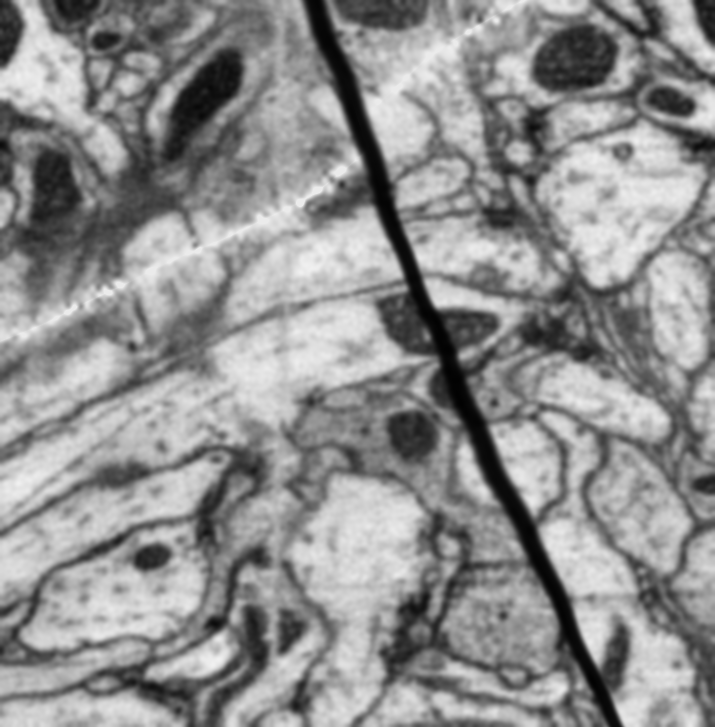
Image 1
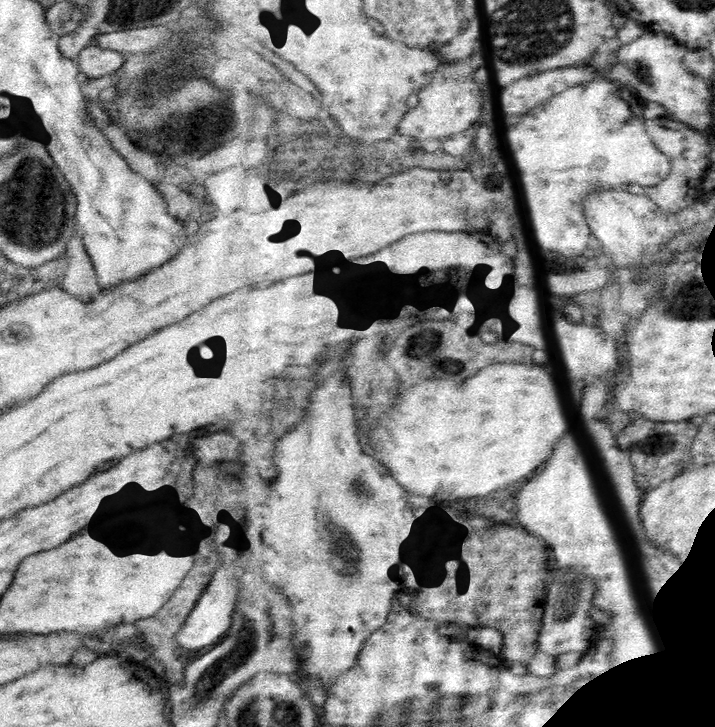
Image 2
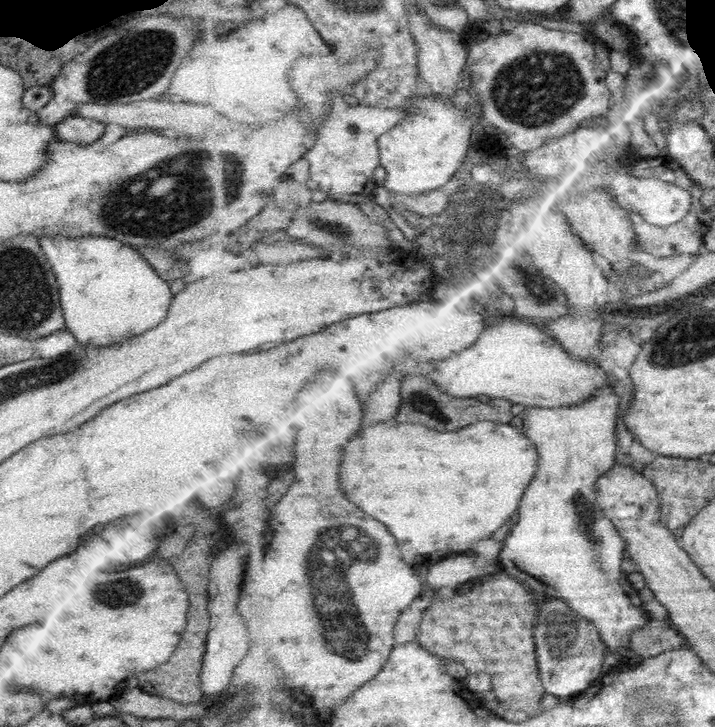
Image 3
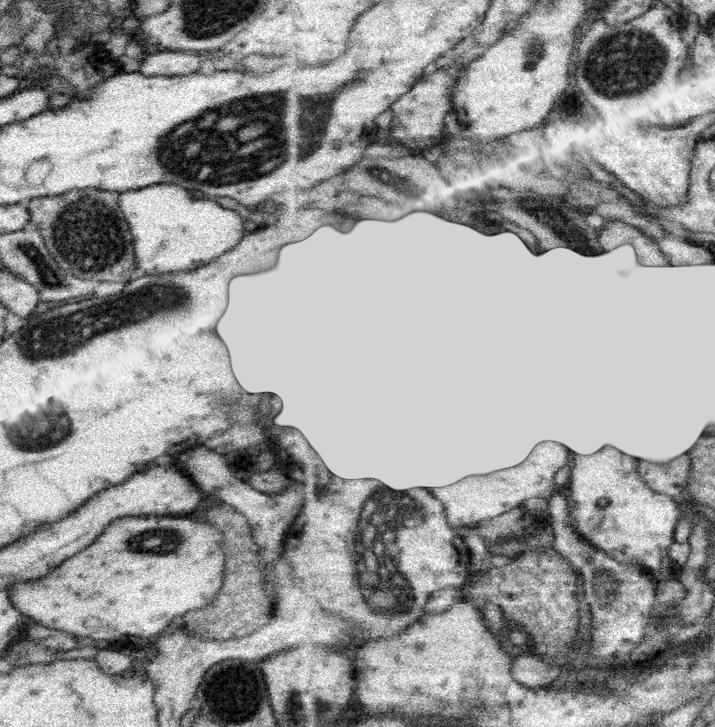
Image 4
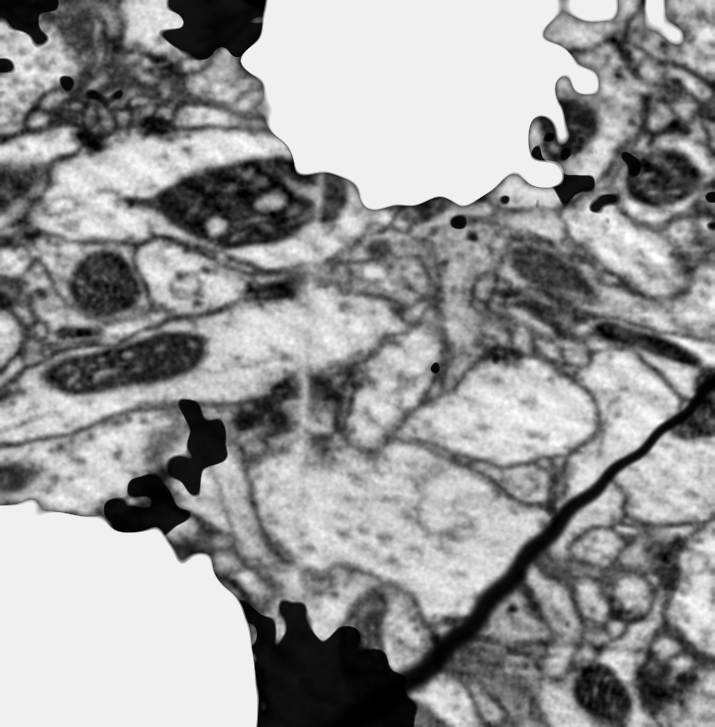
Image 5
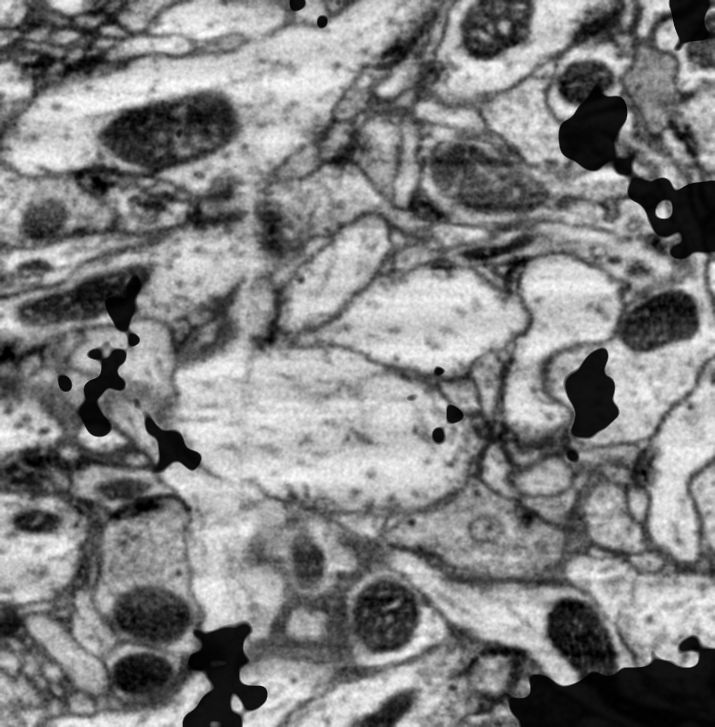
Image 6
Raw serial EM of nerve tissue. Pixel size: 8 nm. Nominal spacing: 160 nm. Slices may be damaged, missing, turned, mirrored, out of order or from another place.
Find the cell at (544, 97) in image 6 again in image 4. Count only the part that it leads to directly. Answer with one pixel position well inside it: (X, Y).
(656, 164)

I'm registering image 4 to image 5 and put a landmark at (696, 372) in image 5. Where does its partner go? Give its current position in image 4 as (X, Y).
(692, 259)

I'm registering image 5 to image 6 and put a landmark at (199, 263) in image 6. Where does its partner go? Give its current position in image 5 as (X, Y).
(257, 340)

